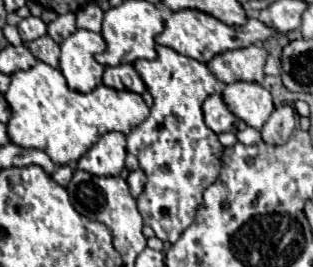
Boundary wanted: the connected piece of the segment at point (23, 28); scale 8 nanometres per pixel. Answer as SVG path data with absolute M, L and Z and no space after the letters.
M27 17L27 19L21 19L21 23L17 25L19 29L19 35L23 39L23 43L29 43L33 39L39 39L41 35L47 33L47 25L39 19L39 17Z

